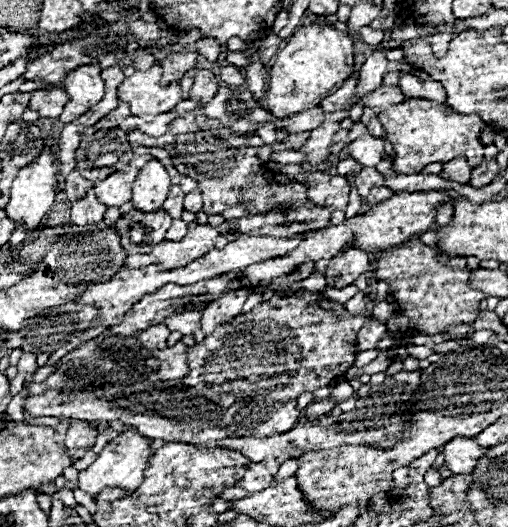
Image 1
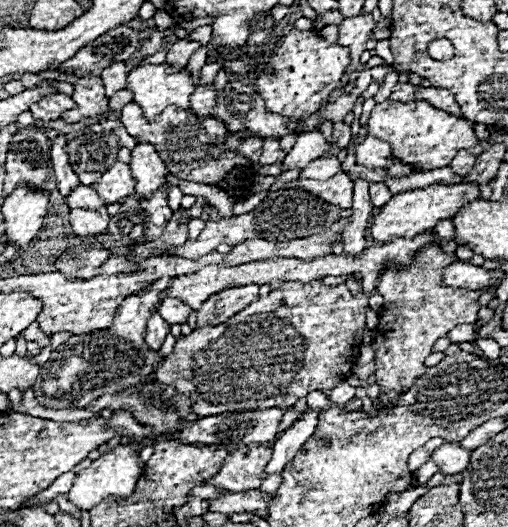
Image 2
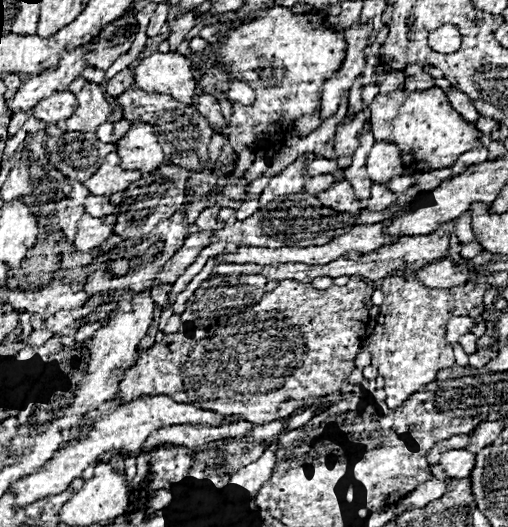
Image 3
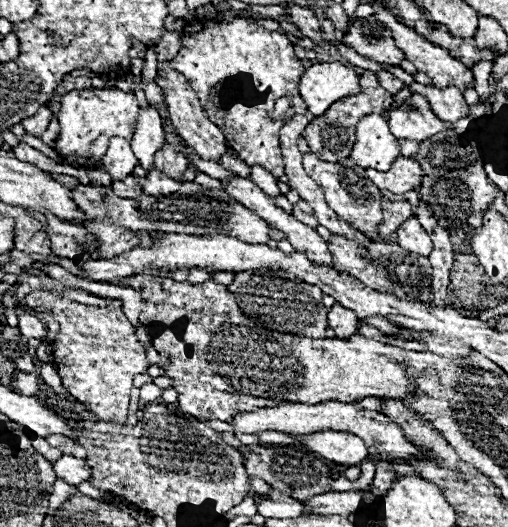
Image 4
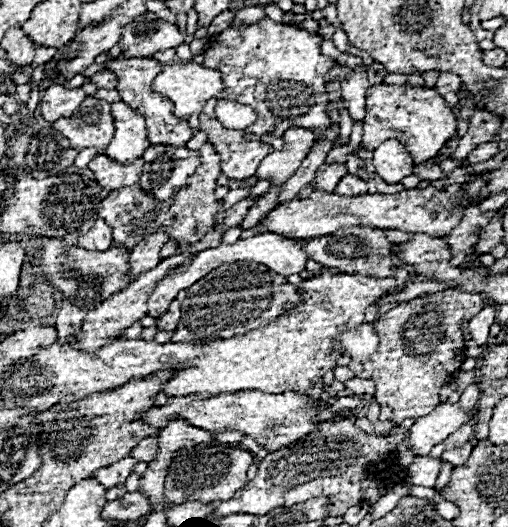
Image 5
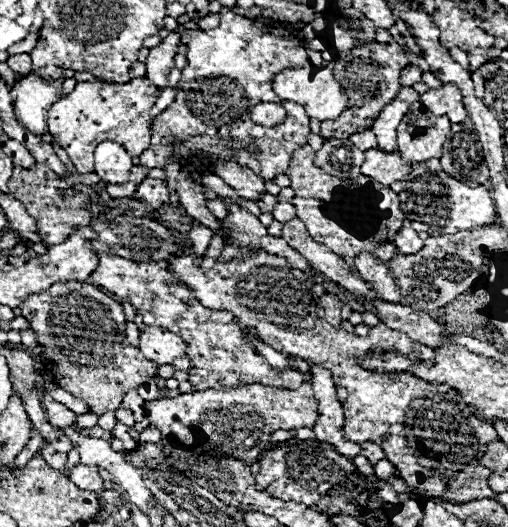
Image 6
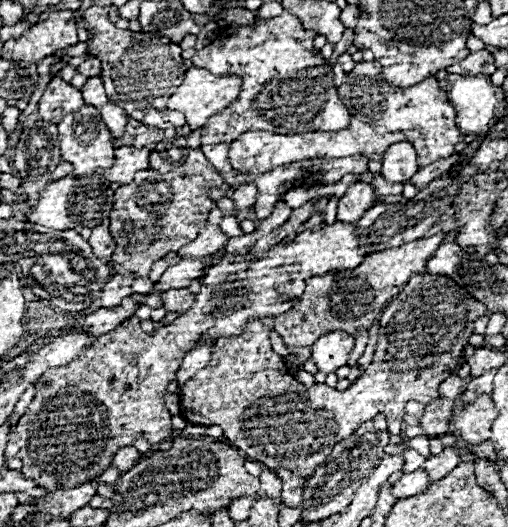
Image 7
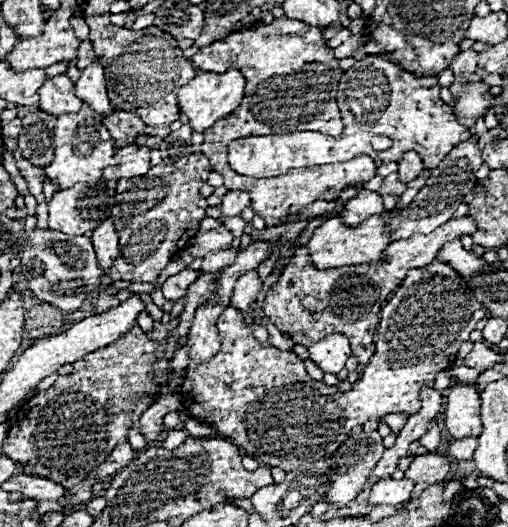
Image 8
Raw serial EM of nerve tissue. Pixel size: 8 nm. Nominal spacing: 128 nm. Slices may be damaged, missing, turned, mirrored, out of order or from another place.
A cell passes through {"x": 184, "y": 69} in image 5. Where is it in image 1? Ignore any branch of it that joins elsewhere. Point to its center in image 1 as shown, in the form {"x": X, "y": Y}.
{"x": 143, "y": 92}

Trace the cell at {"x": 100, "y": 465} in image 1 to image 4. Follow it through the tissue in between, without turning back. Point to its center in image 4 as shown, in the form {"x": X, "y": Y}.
{"x": 412, "y": 507}

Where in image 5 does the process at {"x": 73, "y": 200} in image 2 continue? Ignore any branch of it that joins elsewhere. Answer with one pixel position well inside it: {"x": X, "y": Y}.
{"x": 132, "y": 212}

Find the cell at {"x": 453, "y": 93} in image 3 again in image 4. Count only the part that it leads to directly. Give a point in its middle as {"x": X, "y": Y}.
{"x": 41, "y": 119}

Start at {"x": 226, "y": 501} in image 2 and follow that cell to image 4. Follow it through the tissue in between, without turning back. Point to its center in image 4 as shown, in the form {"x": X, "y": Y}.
{"x": 344, "y": 504}

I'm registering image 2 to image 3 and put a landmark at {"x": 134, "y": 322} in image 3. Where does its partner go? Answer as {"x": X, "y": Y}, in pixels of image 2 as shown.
{"x": 141, "y": 323}

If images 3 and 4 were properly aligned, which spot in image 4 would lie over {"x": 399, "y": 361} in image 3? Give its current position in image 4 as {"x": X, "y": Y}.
{"x": 113, "y": 365}

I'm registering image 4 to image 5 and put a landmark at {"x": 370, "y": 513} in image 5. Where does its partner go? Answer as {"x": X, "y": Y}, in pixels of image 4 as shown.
{"x": 137, "y": 513}

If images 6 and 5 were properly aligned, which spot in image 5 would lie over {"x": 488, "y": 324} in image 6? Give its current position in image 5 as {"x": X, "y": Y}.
{"x": 19, "y": 324}

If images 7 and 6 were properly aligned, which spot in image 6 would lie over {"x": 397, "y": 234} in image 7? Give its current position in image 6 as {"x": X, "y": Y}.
{"x": 110, "y": 234}

